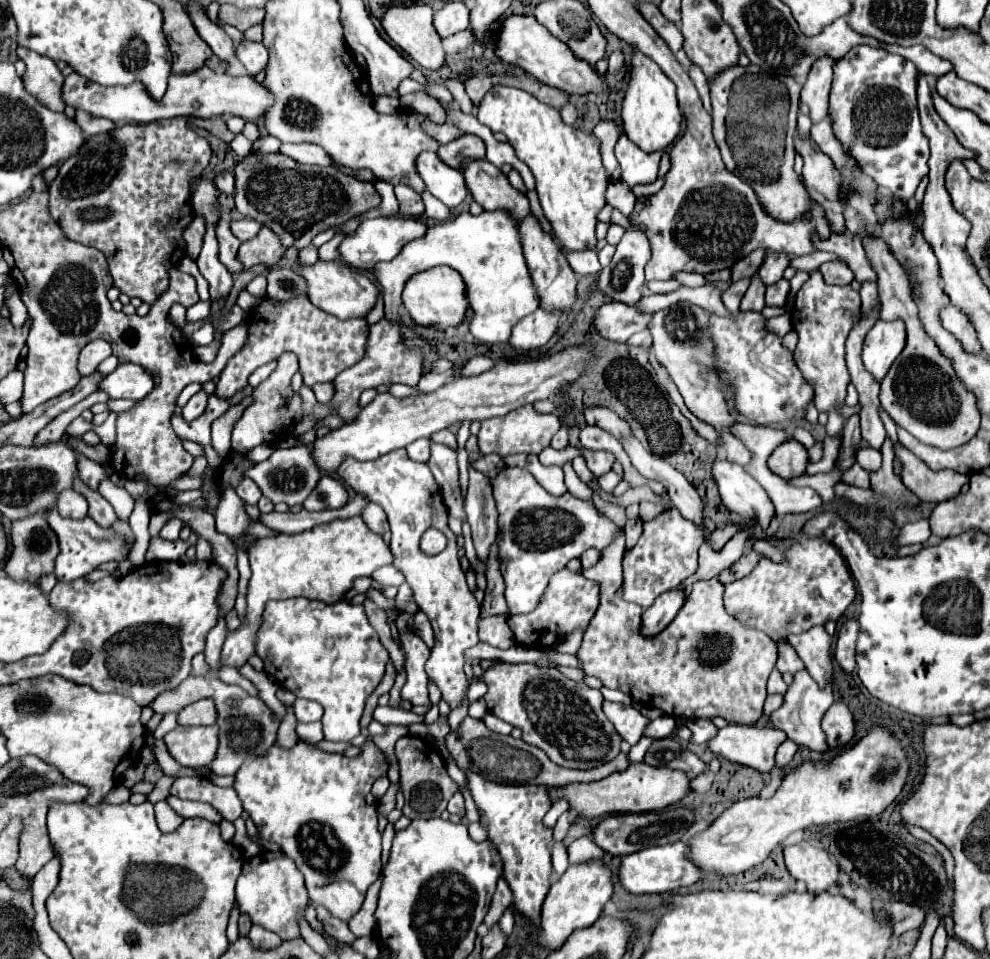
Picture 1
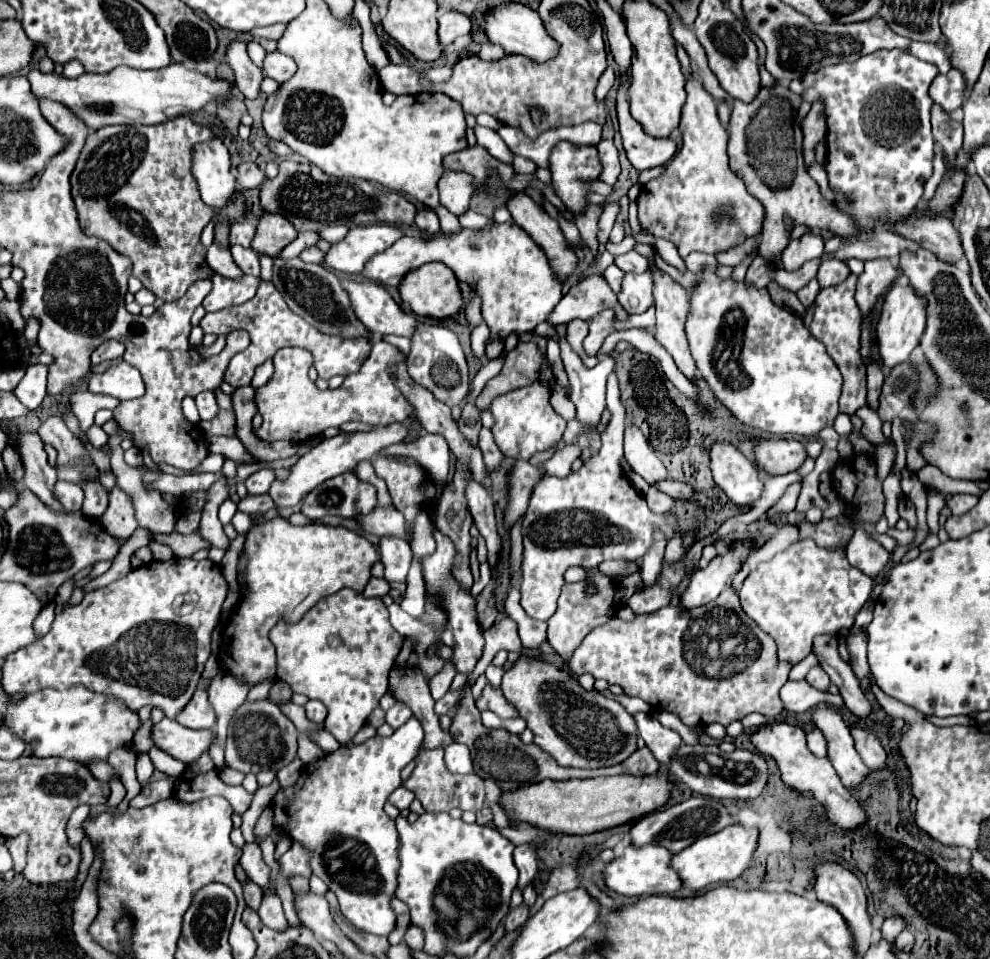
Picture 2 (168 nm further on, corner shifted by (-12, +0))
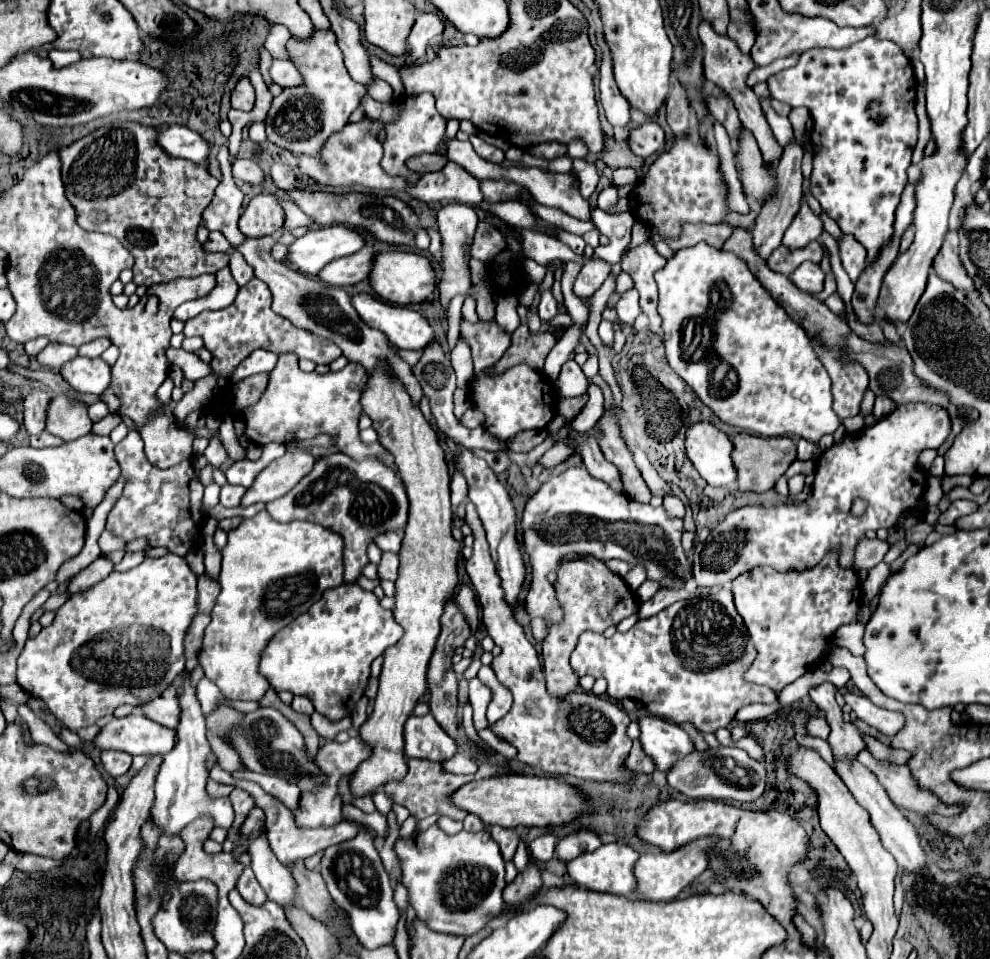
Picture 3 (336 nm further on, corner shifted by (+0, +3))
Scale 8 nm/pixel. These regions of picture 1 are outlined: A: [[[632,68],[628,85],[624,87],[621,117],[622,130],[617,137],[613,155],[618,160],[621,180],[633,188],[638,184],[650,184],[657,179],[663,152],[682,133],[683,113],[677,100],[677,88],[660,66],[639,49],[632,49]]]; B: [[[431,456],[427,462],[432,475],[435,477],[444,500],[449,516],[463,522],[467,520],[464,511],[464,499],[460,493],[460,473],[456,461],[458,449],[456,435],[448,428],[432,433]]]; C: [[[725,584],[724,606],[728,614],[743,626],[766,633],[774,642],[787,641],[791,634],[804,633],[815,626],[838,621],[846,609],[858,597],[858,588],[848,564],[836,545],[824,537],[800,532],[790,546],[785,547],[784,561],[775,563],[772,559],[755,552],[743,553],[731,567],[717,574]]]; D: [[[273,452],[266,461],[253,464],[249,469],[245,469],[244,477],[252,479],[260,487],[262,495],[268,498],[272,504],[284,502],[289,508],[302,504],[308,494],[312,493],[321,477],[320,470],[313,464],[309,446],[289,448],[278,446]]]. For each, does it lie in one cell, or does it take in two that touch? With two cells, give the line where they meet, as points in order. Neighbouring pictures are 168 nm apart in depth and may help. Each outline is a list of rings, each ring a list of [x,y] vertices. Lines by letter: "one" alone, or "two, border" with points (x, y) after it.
A: two, border (622, 129), (631, 140), (644, 150), (659, 150), (662, 152)
B: two, border (431, 442), (445, 444), (455, 452)
C: two, border (761, 556), (744, 576), (725, 584)
D: one

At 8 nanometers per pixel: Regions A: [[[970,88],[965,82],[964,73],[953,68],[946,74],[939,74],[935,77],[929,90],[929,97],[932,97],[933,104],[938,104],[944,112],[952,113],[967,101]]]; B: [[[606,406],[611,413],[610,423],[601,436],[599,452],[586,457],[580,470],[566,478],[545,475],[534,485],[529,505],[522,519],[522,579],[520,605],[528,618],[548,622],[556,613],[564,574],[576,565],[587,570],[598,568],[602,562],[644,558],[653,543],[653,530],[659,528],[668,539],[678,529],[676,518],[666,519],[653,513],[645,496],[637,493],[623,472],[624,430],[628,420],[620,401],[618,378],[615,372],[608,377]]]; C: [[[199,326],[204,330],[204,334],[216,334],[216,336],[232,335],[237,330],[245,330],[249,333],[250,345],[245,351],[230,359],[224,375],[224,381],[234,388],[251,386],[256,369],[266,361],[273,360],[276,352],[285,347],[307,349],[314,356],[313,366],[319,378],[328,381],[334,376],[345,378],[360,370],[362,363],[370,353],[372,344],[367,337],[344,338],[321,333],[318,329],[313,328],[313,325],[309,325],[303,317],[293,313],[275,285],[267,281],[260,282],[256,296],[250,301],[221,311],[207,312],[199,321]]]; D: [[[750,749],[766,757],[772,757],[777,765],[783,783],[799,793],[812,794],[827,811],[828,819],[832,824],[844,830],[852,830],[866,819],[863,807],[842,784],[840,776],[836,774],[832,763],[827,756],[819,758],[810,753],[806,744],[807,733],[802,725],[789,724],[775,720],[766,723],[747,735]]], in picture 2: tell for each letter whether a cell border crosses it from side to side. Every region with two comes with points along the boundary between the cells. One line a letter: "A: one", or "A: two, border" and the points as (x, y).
A: one
B: one
C: one
D: one

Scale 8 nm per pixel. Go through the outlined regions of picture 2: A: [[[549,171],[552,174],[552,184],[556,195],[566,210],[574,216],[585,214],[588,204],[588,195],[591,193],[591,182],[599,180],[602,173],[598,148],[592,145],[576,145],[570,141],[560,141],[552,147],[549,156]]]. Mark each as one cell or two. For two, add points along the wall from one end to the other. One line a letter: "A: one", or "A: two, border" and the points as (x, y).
A: one

